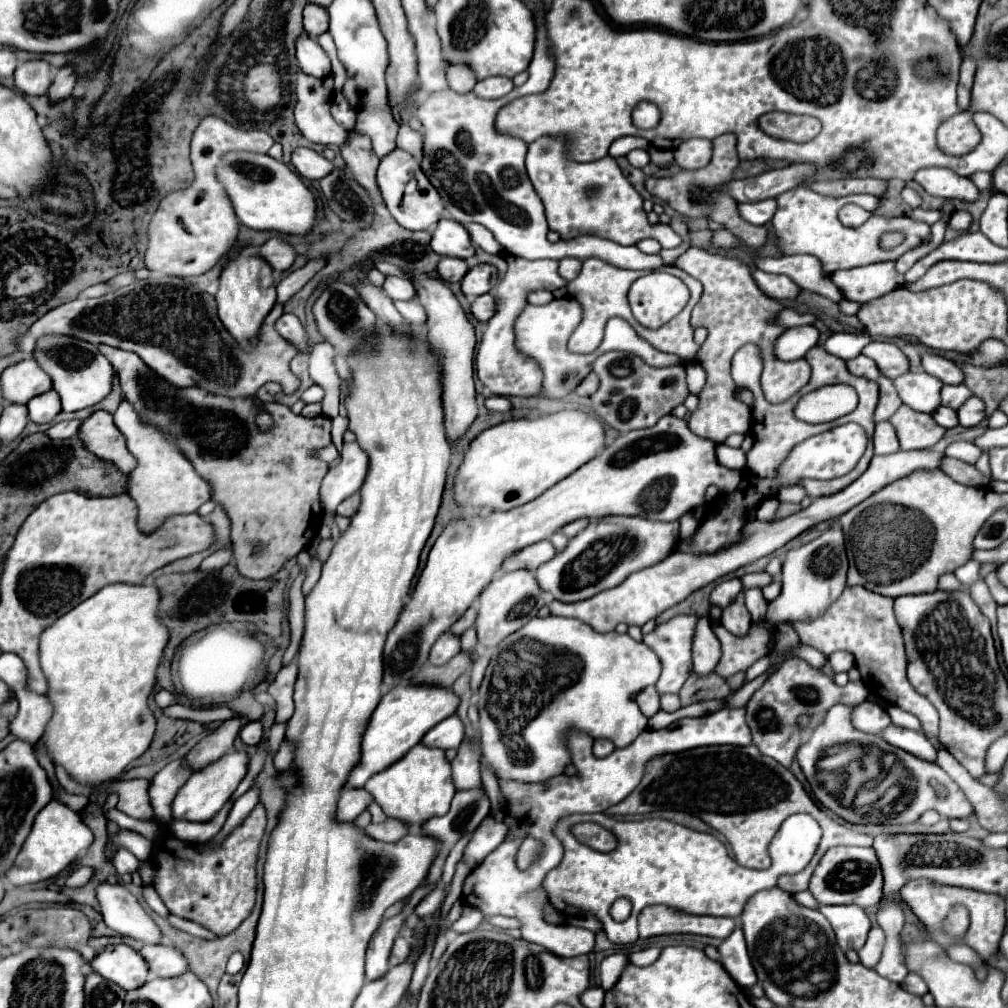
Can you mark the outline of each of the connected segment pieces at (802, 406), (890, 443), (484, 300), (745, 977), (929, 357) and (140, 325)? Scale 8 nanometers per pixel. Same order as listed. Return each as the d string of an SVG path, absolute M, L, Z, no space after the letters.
M828 385L802 397L794 409L794 415L808 423L824 423L849 414L857 404L858 396L852 387Z
M888 421L876 423L872 443L874 443L874 453L876 453L876 455L894 453L894 451L900 449L898 439L896 439L896 433L894 433L894 427L892 427Z
M486 293L486 295L480 295L474 303L472 303L472 315L478 319L478 321L488 321L492 315L494 315L494 309L496 307L496 299L490 295L490 293Z
M736 927L734 933L730 937L726 937L718 949L722 955L724 969L730 973L730 977L734 977L734 981L740 987L750 989L752 985L756 985L758 979L756 979L754 967L750 963L748 951L744 951L744 933L740 927Z
M922 353L920 357L922 357L922 367L926 373L938 377L940 381L944 381L948 385L960 385L962 383L962 371L946 357L936 355L936 353Z
M164 277L164 279L142 279L136 281L128 287L122 287L118 291L106 293L98 299L74 299L66 305L60 305L58 309L52 309L46 313L46 317L40 317L30 331L24 335L26 339L38 339L48 333L58 333L58 335L72 335L86 339L94 345L106 343L112 347L120 347L124 351L134 351L138 357L168 385L176 389L186 389L186 387L200 387L208 393L214 395L224 395L224 397L256 397L258 387L262 387L268 381L278 381L286 391L296 391L300 385L298 377L292 375L288 369L290 359L296 355L286 341L278 335L276 329L262 329L258 335L258 341L252 343L252 347L246 351L240 347L240 343L224 329L222 321L216 315L216 301L212 295L202 293L194 289L194 285L178 279L178 277Z

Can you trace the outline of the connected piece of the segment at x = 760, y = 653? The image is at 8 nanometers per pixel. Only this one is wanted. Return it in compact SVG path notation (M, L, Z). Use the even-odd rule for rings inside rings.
M720 623L712 625L718 641L722 643L722 661L716 673L724 679L748 671L758 659L766 657L772 649L772 633L766 623L752 623L750 631L742 637L732 635Z

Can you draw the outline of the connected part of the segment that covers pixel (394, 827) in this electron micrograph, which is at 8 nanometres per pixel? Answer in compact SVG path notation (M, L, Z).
M386 819L384 823L378 823L378 825L370 823L368 827L364 827L364 833L368 837L376 839L376 841L394 843L394 841L402 839L408 833L408 829L406 829L406 825L402 825L402 821L390 821L390 819Z

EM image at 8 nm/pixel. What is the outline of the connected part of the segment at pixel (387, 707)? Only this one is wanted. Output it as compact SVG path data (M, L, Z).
M396 685L392 687L378 703L374 709L360 741L360 761L352 767L346 785L352 789L364 787L364 783L388 769L392 763L402 759L416 743L420 743L420 737L428 733L434 725L444 721L446 717L454 715L458 709L458 699L452 689L438 689L438 687L428 687L428 685Z

